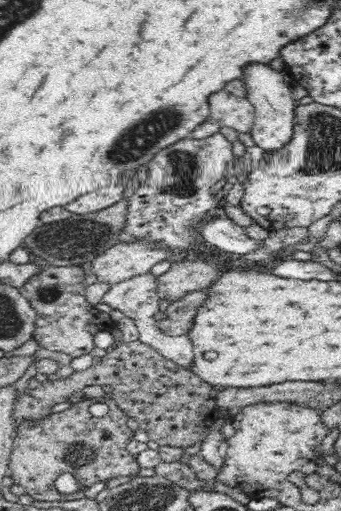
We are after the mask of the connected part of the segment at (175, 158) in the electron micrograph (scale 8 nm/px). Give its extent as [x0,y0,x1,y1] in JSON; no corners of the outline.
[122,133,235,258]

